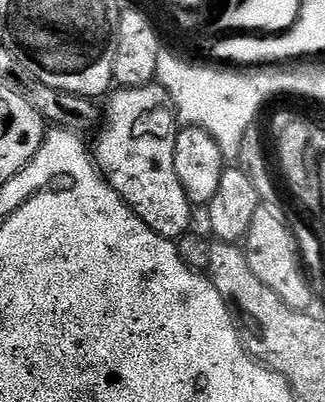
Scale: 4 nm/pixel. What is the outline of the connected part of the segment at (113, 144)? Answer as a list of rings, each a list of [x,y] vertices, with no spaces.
[[[159,85],[125,87],[113,90],[108,101],[108,108],[105,106],[102,111],[102,126],[95,136],[96,147],[94,143],[94,162],[100,168],[100,174],[127,201],[133,213],[154,229],[154,233],[173,241],[180,240],[193,230],[194,205],[186,197],[186,189],[182,189],[182,181],[178,181],[178,173],[174,170],[178,116],[167,89]]]

